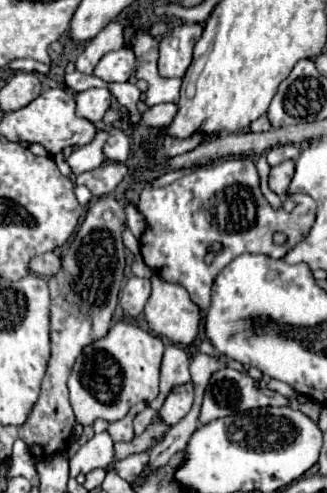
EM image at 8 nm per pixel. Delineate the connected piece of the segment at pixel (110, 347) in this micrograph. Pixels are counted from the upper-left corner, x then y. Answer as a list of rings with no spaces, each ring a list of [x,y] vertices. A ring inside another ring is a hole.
[[[117,323],[107,337],[87,345],[73,365],[67,381],[69,399],[77,423],[91,425],[97,417],[115,421],[129,413],[141,401],[153,401],[159,393],[159,367],[163,359],[163,341],[131,323]]]

